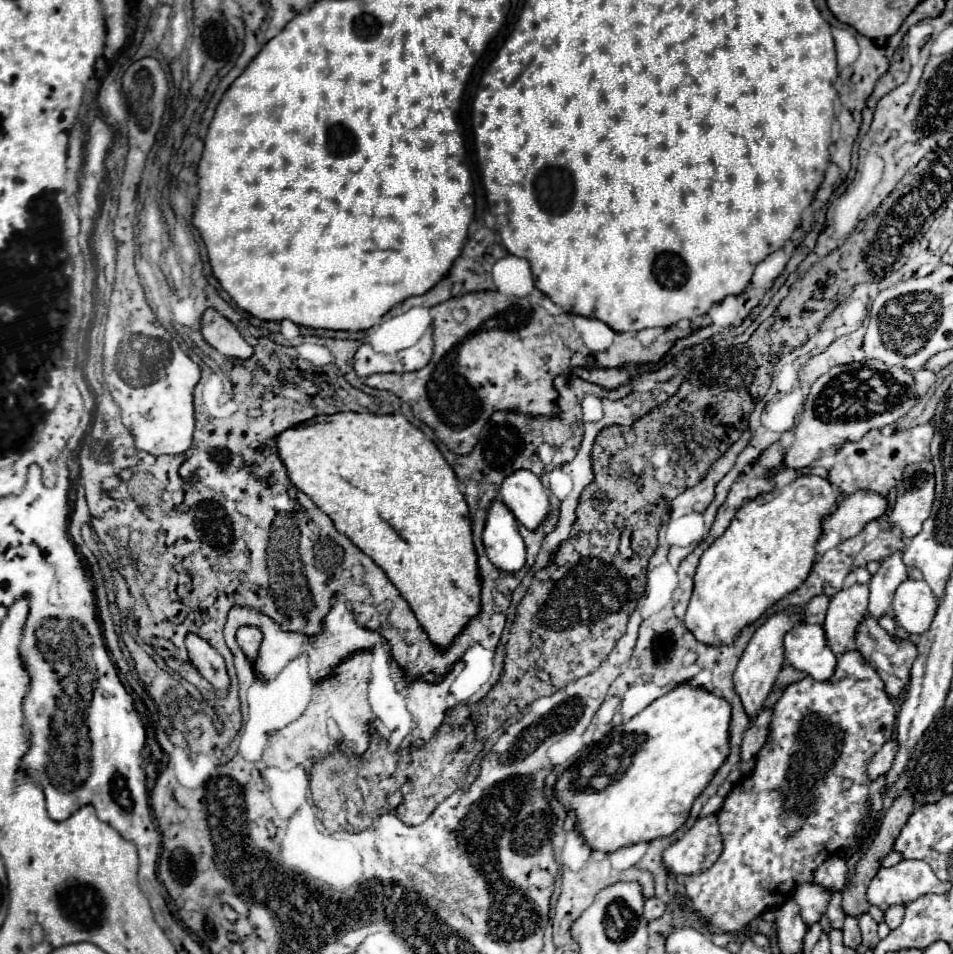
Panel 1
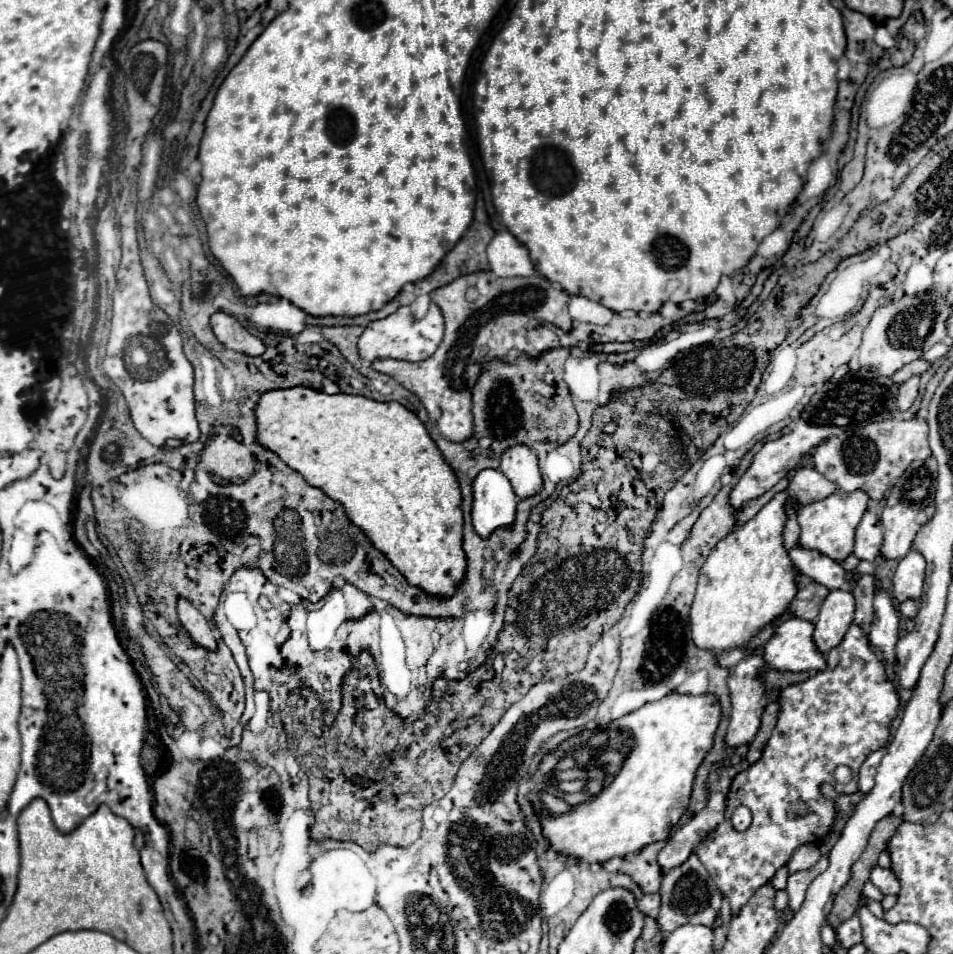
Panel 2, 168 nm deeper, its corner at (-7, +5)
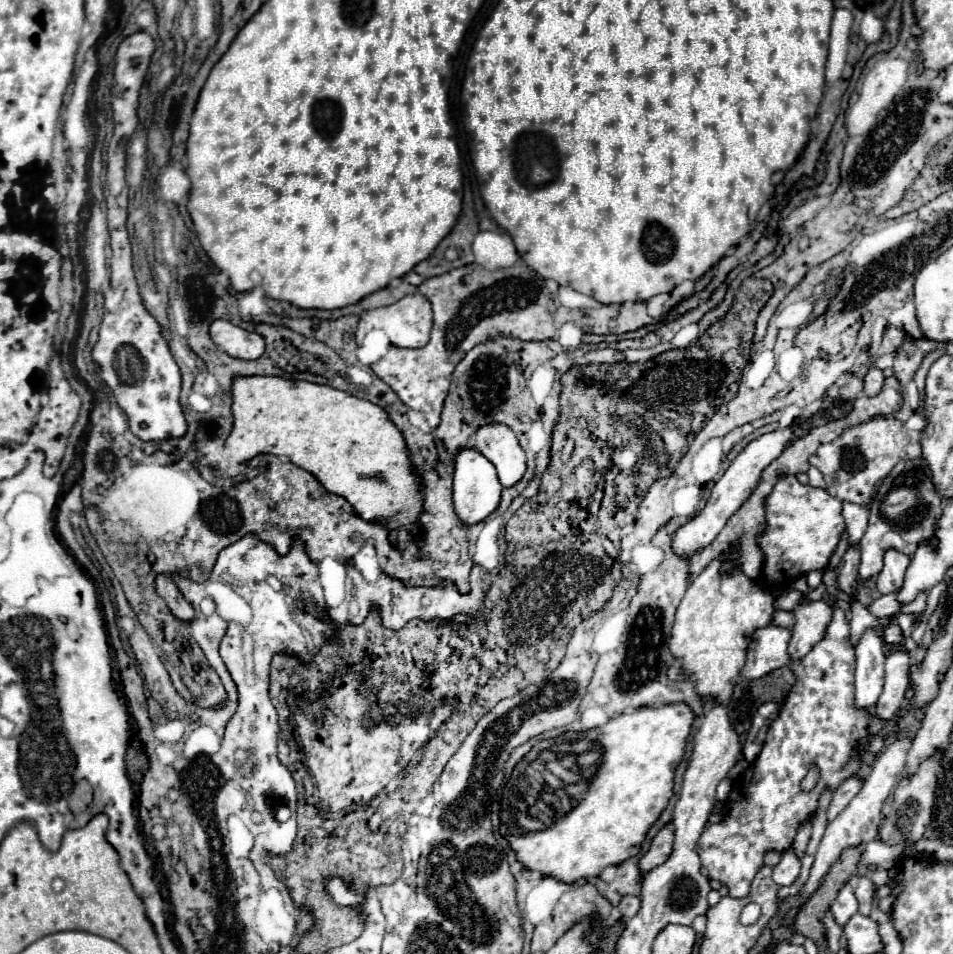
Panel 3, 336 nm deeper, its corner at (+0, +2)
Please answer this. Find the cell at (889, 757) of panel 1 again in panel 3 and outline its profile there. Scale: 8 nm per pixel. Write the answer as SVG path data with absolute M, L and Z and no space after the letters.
M848 777L836 791L834 791L834 797L832 797L832 803L830 803L830 809L828 809L828 821L832 821L836 815L840 815L846 805L850 803L850 799L860 791L862 787L862 779L860 777Z

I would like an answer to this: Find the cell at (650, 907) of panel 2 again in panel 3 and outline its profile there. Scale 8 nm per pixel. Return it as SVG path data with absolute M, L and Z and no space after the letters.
M626 895L626 897L622 897L622 901L620 901L620 905L618 905L618 909L622 911L624 921L632 919L632 917L638 913L638 907L640 907L640 899L634 897L634 895Z

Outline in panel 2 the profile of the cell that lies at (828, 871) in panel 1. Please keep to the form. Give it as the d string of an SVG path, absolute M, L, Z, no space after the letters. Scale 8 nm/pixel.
M823 856L815 866L811 866L809 870L801 870L801 872L793 872L787 878L787 894L789 894L789 908L793 912L797 912L797 908L801 908L803 898L805 898L805 890L807 886L813 882L813 878L817 874L821 874L825 870L827 858Z

